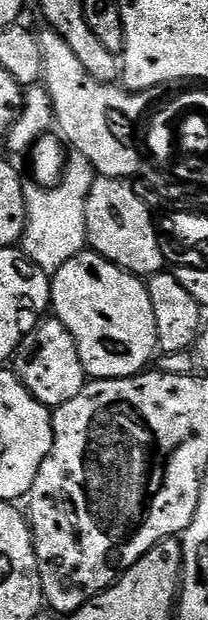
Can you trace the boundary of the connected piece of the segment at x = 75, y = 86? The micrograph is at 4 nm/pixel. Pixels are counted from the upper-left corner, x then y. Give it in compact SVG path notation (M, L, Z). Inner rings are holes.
M44 30L36 32L43 57L41 78L53 103L55 127L60 138L76 154L87 157L97 175L123 180L137 177L137 135L141 135L137 128L145 129L157 110L175 101L178 88L162 85L152 87L150 91L132 92L121 85L100 83L83 69L83 65L79 65L79 57L71 53L67 41L63 41L57 31Z

